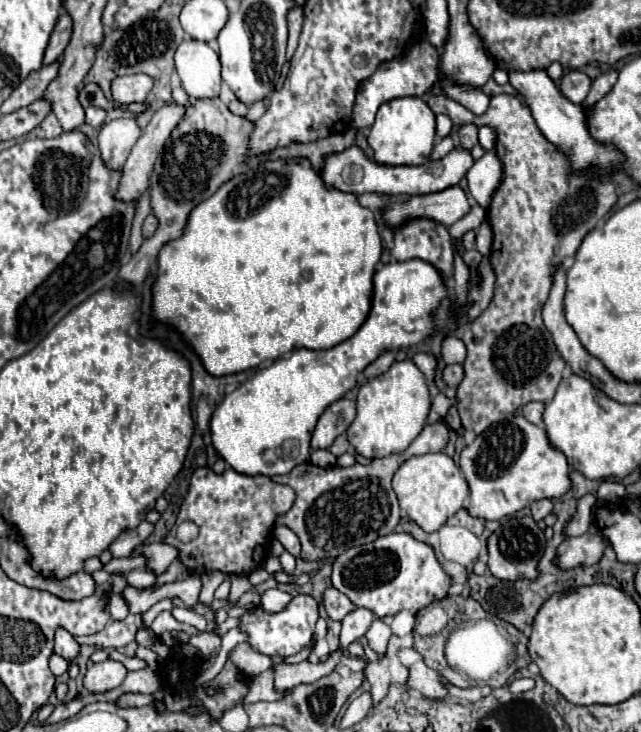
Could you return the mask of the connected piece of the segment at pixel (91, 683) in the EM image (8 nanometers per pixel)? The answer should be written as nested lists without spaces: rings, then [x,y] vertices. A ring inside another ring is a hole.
[[[114,660],[98,662],[98,664],[92,664],[86,670],[86,674],[84,674],[84,686],[90,692],[112,690],[112,688],[118,688],[124,682],[126,674],[128,674],[128,670],[124,668],[122,662],[114,662]]]

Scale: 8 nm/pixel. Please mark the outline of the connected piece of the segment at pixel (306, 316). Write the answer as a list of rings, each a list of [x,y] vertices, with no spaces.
[[[274,160],[274,162],[256,162],[246,174],[234,176],[218,188],[214,196],[200,202],[188,216],[188,222],[182,230],[182,236],[170,240],[162,246],[158,254],[158,274],[152,284],[152,318],[160,324],[170,324],[184,338],[184,342],[198,354],[206,372],[212,376],[228,376],[260,366],[264,360],[276,360],[292,350],[328,350],[340,340],[348,340],[356,328],[368,316],[368,292],[372,292],[374,266],[382,254],[382,240],[374,214],[368,208],[362,208],[354,194],[346,194],[334,188],[326,188],[320,174],[312,170],[308,160]]]

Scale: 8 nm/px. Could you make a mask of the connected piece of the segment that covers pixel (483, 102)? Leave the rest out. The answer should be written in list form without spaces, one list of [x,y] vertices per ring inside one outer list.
[[[440,80],[440,82],[442,82],[446,94],[448,94],[452,100],[460,102],[462,106],[466,106],[466,108],[468,108],[470,112],[474,112],[476,116],[482,116],[482,114],[488,110],[490,98],[488,98],[482,90],[472,90],[472,88],[462,88],[462,86],[452,86],[452,84],[446,82],[446,80]]]

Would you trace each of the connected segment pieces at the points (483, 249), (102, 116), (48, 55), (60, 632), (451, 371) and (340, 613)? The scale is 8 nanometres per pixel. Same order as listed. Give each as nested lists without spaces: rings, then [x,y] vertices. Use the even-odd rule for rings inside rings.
[[[480,226],[476,230],[476,250],[482,256],[490,256],[490,246],[492,246],[492,230],[490,226]]]
[[[86,108],[86,124],[90,126],[102,126],[106,120],[106,112],[102,108]]]
[[[64,12],[64,14],[58,18],[58,24],[56,24],[56,28],[54,28],[52,36],[50,36],[48,48],[46,48],[46,52],[44,52],[44,64],[46,64],[46,66],[52,64],[52,62],[56,62],[56,60],[62,56],[66,44],[70,42],[70,36],[72,36],[72,18]]]
[[[58,628],[56,638],[54,638],[54,652],[66,660],[74,660],[80,652],[80,646],[72,638],[72,634],[68,634],[64,628]]]
[[[452,364],[442,370],[442,380],[450,388],[456,388],[462,382],[462,378],[464,378],[464,368],[460,364]]]
[[[328,588],[324,592],[324,608],[332,620],[342,620],[346,614],[356,610],[354,602],[346,594],[338,592],[336,588]]]

